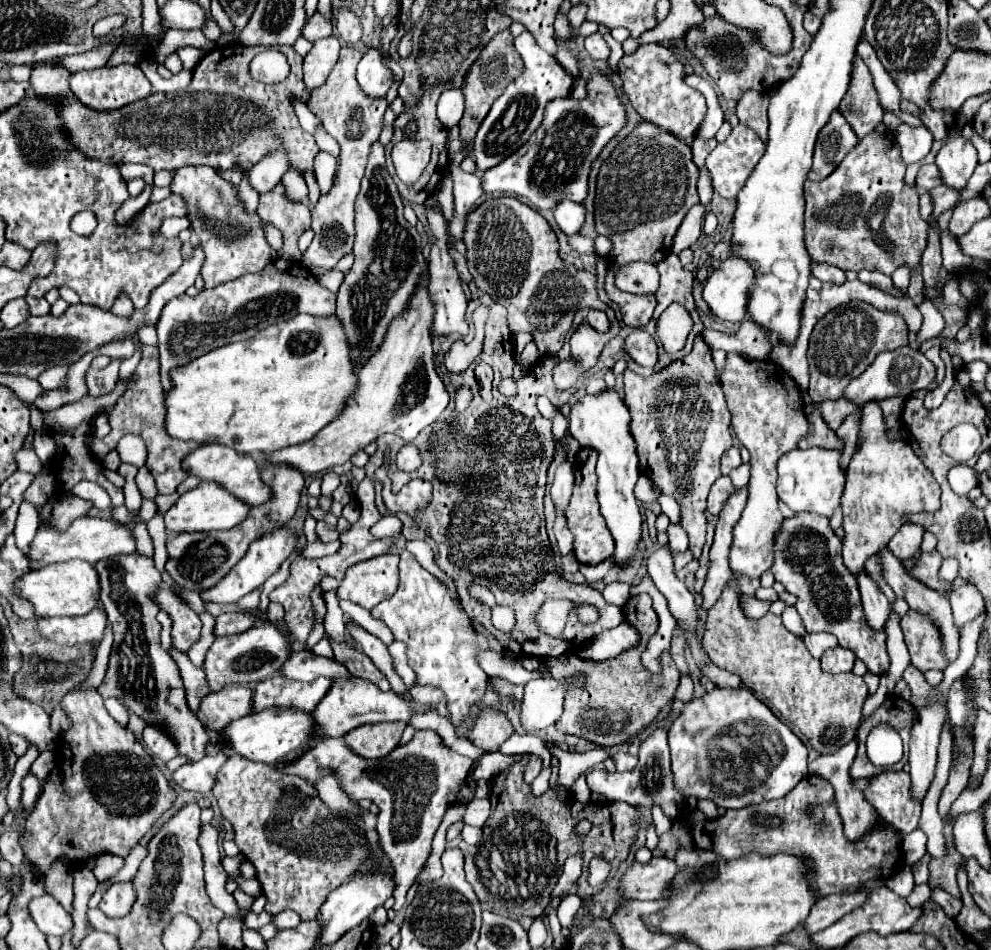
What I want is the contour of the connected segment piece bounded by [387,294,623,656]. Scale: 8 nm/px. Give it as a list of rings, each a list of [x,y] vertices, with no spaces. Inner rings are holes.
[[[483,294],[477,300],[469,302],[469,316],[471,310],[477,308],[479,304],[487,304],[491,308],[489,312],[489,320],[487,320],[487,328],[485,328],[485,342],[483,342],[483,352],[477,356],[477,360],[473,362],[473,366],[477,362],[487,362],[491,364],[493,372],[495,372],[495,398],[491,404],[483,404],[483,398],[479,396],[477,384],[473,380],[473,366],[469,366],[465,372],[461,374],[453,374],[447,372],[447,368],[443,366],[443,356],[445,352],[437,352],[435,354],[435,368],[437,374],[441,376],[441,380],[445,382],[445,386],[450,394],[449,405],[441,415],[441,423],[433,425],[433,430],[443,430],[443,438],[439,440],[415,440],[425,454],[425,462],[421,466],[419,472],[413,474],[405,474],[399,472],[397,466],[393,462],[389,462],[389,478],[393,482],[393,492],[399,492],[403,488],[403,484],[407,484],[411,478],[429,478],[433,482],[433,502],[431,506],[423,512],[421,522],[411,522],[407,516],[401,516],[403,520],[403,536],[405,540],[425,540],[435,556],[437,566],[453,578],[455,586],[457,586],[457,594],[461,598],[461,604],[465,608],[467,614],[471,614],[471,620],[481,622],[493,636],[497,636],[503,644],[505,650],[515,652],[515,656],[561,656],[565,652],[577,650],[577,646],[589,642],[591,638],[595,638],[599,632],[607,630],[607,628],[615,628],[623,622],[623,614],[621,608],[617,606],[609,606],[601,592],[591,588],[589,584],[571,584],[567,580],[563,580],[555,568],[553,556],[551,556],[551,546],[549,546],[549,538],[545,534],[545,516],[543,516],[543,494],[545,494],[545,480],[547,480],[547,468],[555,458],[555,448],[557,448],[557,440],[551,434],[551,422],[547,418],[543,418],[535,406],[535,398],[537,394],[547,396],[555,406],[563,406],[569,398],[571,398],[571,390],[557,390],[551,378],[553,366],[561,361],[571,360],[571,349],[569,344],[565,344],[565,348],[557,354],[557,356],[547,356],[543,358],[535,368],[531,368],[523,380],[517,382],[517,396],[507,398],[501,396],[499,392],[499,384],[501,380],[511,376],[515,358],[513,358],[513,348],[511,348],[511,332],[507,328],[507,310],[505,306],[497,304],[491,300],[489,294]],[[457,382],[465,382],[471,386],[473,390],[473,402],[469,406],[469,410],[464,413],[458,413],[455,410],[455,394],[453,388],[457,386]],[[471,582],[477,584],[485,584],[497,598],[497,604],[501,606],[509,606],[515,612],[515,626],[513,630],[507,632],[499,632],[495,630],[495,626],[491,626],[491,608],[489,606],[481,606],[479,602],[471,600],[471,596],[467,594],[467,584]],[[549,598],[569,598],[573,602],[587,602],[593,604],[601,618],[595,624],[583,626],[577,622],[575,616],[569,618],[567,626],[565,626],[565,640],[563,636],[549,636],[545,634],[539,626],[537,626],[537,608],[549,600]]]

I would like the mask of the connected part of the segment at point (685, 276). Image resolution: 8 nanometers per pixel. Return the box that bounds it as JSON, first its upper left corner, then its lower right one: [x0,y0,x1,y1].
[653,252,703,332]

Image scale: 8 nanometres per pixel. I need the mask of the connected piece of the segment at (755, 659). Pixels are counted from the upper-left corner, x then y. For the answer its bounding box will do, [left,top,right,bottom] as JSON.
[703,572,869,754]

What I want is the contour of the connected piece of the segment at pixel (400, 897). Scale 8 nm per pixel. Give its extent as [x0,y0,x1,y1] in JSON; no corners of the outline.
[281,730,471,912]

